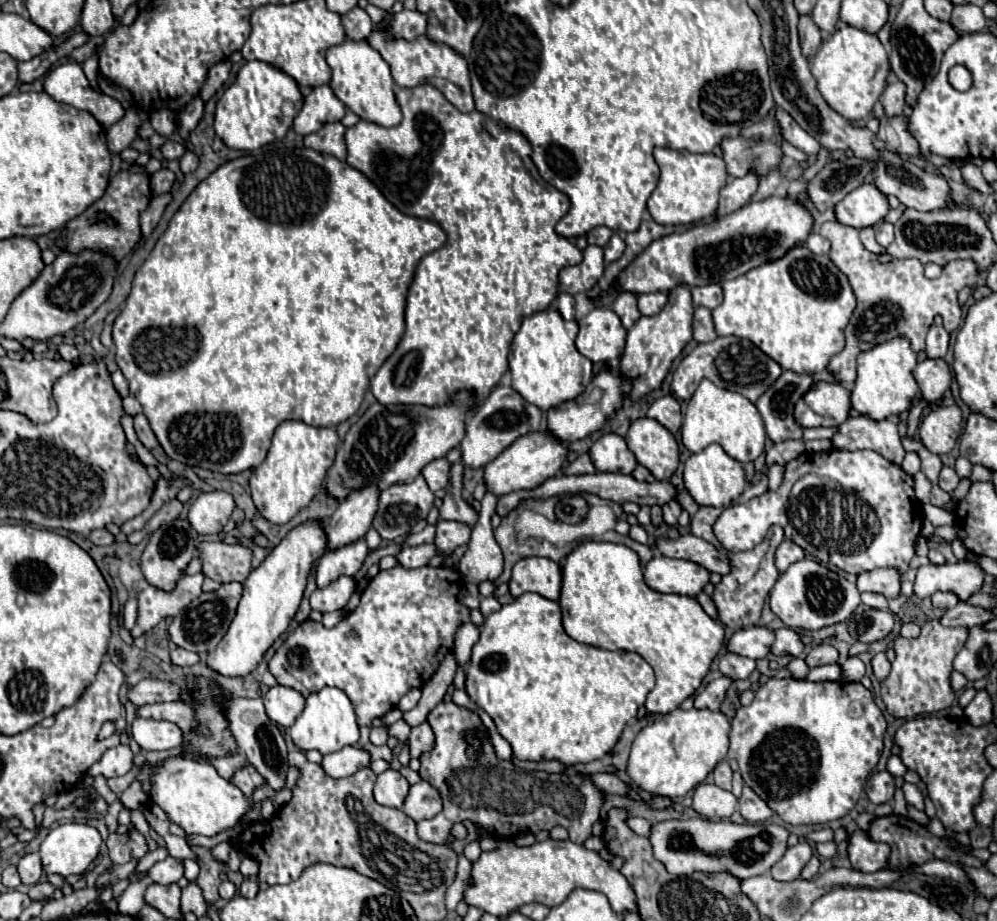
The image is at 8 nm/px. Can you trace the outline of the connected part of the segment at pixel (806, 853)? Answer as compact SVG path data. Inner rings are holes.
M801 841L795 847L789 847L787 853L783 855L783 859L779 863L775 863L775 867L771 867L771 877L777 881L799 879L801 869L811 859L811 855L813 855L813 849L807 841Z

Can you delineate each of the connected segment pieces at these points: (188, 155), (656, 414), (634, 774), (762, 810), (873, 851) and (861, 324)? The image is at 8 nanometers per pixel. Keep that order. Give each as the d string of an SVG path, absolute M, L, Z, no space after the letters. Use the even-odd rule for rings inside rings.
M185 151L185 155L181 157L179 164L180 170L184 174L193 173L197 169L197 165L199 165L199 157L193 151Z
M665 395L661 399L655 399L647 411L647 417L665 425L671 433L677 433L681 427L681 421L683 421L681 407L673 395Z
M711 709L675 711L659 717L655 723L643 727L633 741L627 773L633 785L663 797L685 797L715 769L729 751L731 723L725 713Z
M747 785L743 787L743 795L739 797L739 813L749 823L763 823L773 815L769 805L757 793L753 793L753 789Z
M857 829L849 835L847 841L847 855L851 867L863 873L875 873L887 865L889 847L885 843L875 843L867 837L865 831Z
M827 221L821 225L819 235L831 241L829 257L831 261L847 275L851 289L857 297L857 307L849 325L845 327L847 345L841 353L833 355L827 371L839 381L843 387L851 389L855 383L855 359L861 351L873 349L875 345L887 343L895 337L905 337L915 353L925 349L925 335L937 315L943 317L943 323L955 323L953 329L961 323L961 307L957 301L959 291L969 285L975 287L979 273L977 265L971 259L955 259L943 267L939 279L927 279L923 275L923 263L919 259L897 259L887 253L875 255L863 247L859 241L859 233L853 227L847 227L837 221Z

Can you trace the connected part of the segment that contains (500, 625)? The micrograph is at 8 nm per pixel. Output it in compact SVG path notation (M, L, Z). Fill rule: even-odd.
M523 593L513 603L503 605L499 611L491 613L487 617L487 621L483 623L483 627L479 627L479 631L481 631L481 637L473 647L471 663L465 669L467 671L465 689L467 689L467 695L493 719L493 723L497 727L497 733L511 745L513 757L517 757L521 761L543 761L543 759L553 761L553 759L557 759L565 765L575 765L575 763L589 763L589 761L601 759L603 755L607 755L615 747L615 743L617 743L619 735L623 733L627 721L631 721L637 715L637 709L645 703L647 693L655 687L653 669L643 657L639 657L637 653L627 653L627 651L603 651L603 649L595 649L591 645L585 645L585 643L579 643L579 641L571 639L565 633L563 623L561 623L561 607L555 601L541 597L539 593Z

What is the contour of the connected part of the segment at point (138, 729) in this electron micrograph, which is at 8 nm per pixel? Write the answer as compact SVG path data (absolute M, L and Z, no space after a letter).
M135 719L131 737L149 751L167 751L183 743L183 731L175 723L155 719Z

